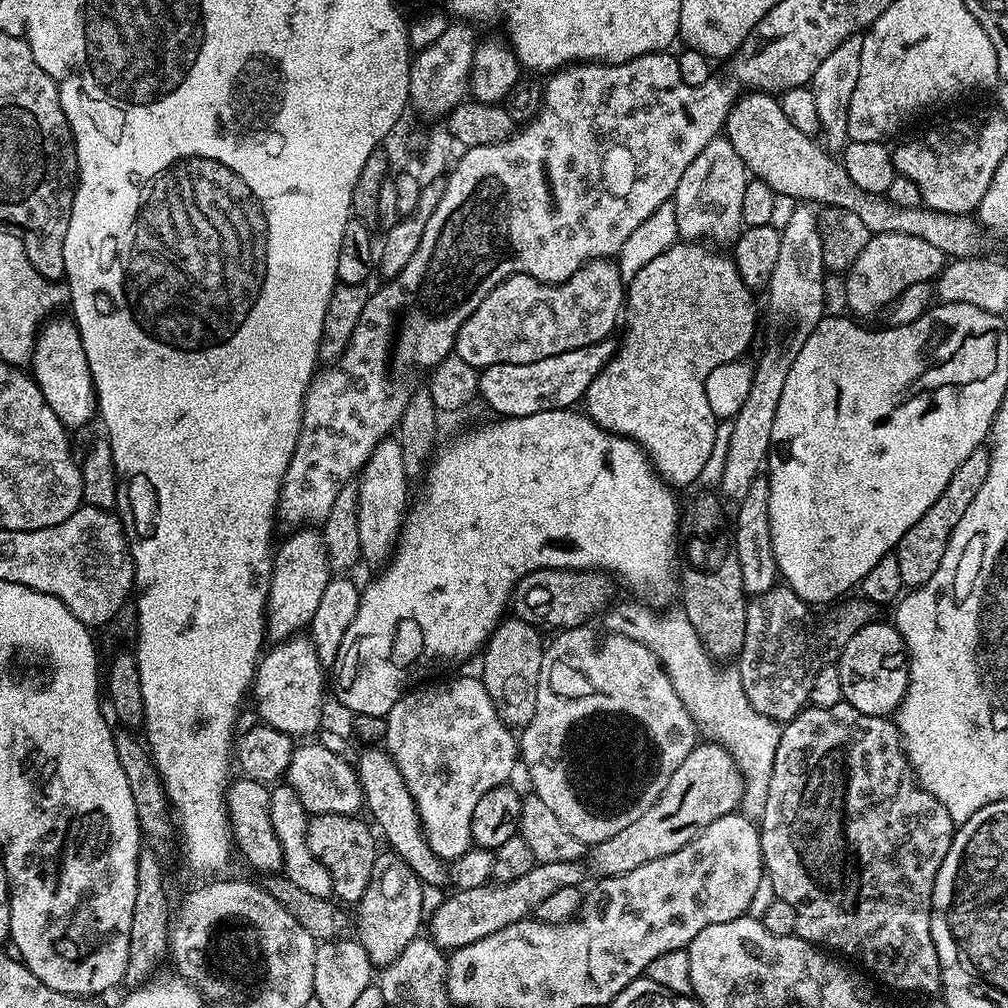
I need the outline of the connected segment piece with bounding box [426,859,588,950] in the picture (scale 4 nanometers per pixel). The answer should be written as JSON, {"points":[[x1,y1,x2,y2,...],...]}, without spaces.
{"points":[[583,859,549,864,538,862,527,874,522,874,522,878,514,878,505,884,489,882,453,891,453,896,446,897,427,921,427,931,428,928,432,931,432,943,445,950,455,950,470,946,470,942,478,942,478,938,486,938,486,934,494,934,494,930,502,930,502,926,510,926,525,919,559,888,580,888,588,876,588,868,584,863]]}

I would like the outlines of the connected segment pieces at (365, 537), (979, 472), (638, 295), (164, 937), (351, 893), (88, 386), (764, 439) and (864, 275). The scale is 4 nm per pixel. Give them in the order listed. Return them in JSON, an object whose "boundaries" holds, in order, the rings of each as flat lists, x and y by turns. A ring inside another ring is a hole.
{"boundaries":[[[385,438,370,454,358,476,358,542,363,563,389,563,402,535,404,518,410,508,408,467,399,439]],[[981,446,974,450,974,454,970,454,970,458,966,458,966,462,962,462,962,466,958,466,958,470,954,470,954,478,946,482,946,490,942,490,938,502,934,502,934,506,930,506,930,510,926,510,926,514,922,514,922,518,914,522,910,530,906,530,894,549,905,589,915,590,930,582,934,570,938,570,942,562,942,554,946,554,946,546,954,534,954,526,962,522,962,514,966,514,970,502,974,502,974,494,982,490,986,474,990,474,990,452,987,447]],[[677,242,658,254,658,258,652,259,647,266,642,266,638,274,629,281,626,286,626,320,628,316,628,329,624,332,624,344,617,347,616,353,612,355,612,360,590,382,582,401,583,411,592,421,604,428,608,432,613,432,615,428,628,428,628,437,632,433,632,420,700,420,700,452,711,453,714,448,714,438,719,428,718,418,710,406,710,398,706,394,706,378,724,364,731,364,737,361,748,348,756,330,756,299,755,293,748,288,737,270,735,261,718,253,721,251,713,250,704,242]],[[141,851,138,858,138,890,134,890,134,918,130,922,130,950,123,983,128,986,147,984,157,975,159,966,170,952,170,912,168,888,164,885,164,868,157,853]],[[316,814,308,822,310,850,326,866,326,870,330,870,335,895,348,906,359,905,362,894,366,894,366,886,370,886,370,878,376,865,377,837,373,829,369,828,360,821,360,818,342,814]],[[67,315,66,317,59,316,49,319,36,333,36,345,32,347,30,372,42,390,42,398,48,400,50,410,54,410,54,414,65,428,75,430,83,424,90,423,92,416,94,420,97,415,96,388,92,385,90,366,86,362,82,338,76,328,75,319]],[[800,202,782,224,780,245,778,246,778,263,774,265,774,274,766,289,768,304,772,312,780,320,789,320,796,327,796,333,785,344,772,344,768,353,760,360,760,365,752,372,750,394,742,402,742,410,731,419,732,434,730,446,726,454,724,474,718,485,719,491,739,502,750,490,750,482,765,471,768,449,773,447,778,414,778,398,782,398,782,386,786,386,786,374,790,374,790,366,798,354,806,338,818,326,820,319,826,314,824,308,824,251,822,238,818,230,818,212,811,203]],[[877,232,872,235,870,242,866,242,866,250,858,254,843,277,844,300,849,308,847,311,857,312,852,313,857,317,872,316,882,310,884,312,908,287,915,283,935,281,945,263,946,257,938,250,938,246,930,246,930,242,922,238,914,238,910,234]]]}

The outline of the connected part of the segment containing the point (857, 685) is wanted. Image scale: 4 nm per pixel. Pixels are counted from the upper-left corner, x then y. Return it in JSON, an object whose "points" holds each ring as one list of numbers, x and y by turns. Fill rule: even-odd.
{"points":[[895,623,862,626,840,651,835,666,842,681,843,703,867,716,891,717,908,692,908,654]]}

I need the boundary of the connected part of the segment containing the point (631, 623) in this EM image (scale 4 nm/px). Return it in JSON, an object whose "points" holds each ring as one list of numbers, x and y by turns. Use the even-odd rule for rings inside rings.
{"points":[[645,603,616,604,603,613,603,631,626,630,633,640,641,641,664,665,674,690,686,706,697,729,704,732,709,741,727,749,744,777,742,808,747,815,756,818,763,813,766,794,770,786,770,774,774,770,774,758,780,741,781,725,766,714,759,713,750,704,743,690,740,674,735,667,718,666,702,646,694,626,683,610,668,612,659,616,646,608],[616,604,616,605,615,605],[730,667,730,668,728,668]]}

